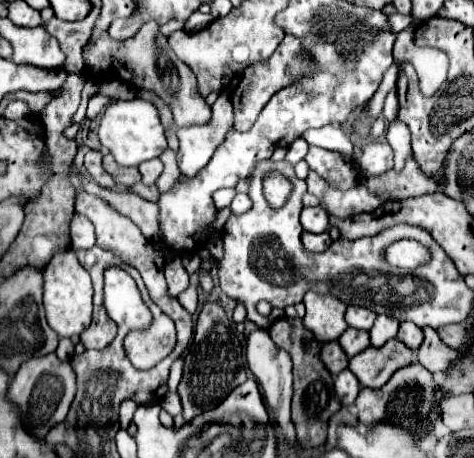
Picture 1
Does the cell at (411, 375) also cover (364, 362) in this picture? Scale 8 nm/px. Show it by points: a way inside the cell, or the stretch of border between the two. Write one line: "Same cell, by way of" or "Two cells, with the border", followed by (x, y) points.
Two cells, with the border (362, 387), (373, 389), (383, 387), (395, 374), (395, 371), (411, 365), (415, 359)

